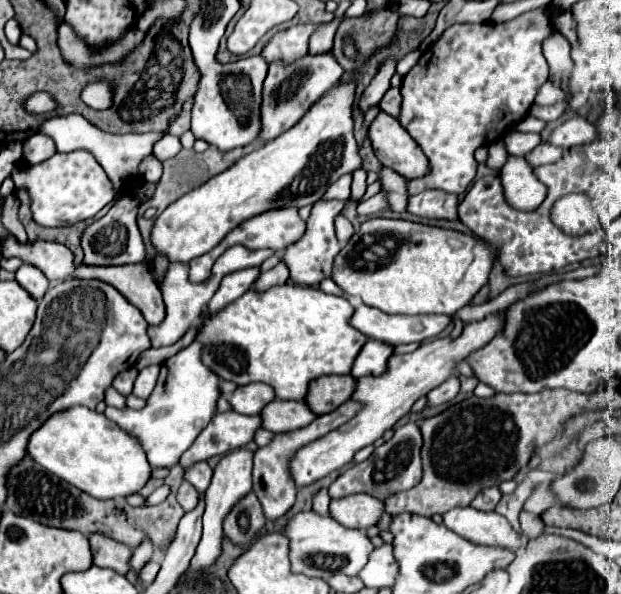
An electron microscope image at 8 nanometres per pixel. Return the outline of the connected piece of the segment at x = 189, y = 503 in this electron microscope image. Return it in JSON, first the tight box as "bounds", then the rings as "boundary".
{"bounds":[177,482,199,512],"boundary":[[[183,482],[181,488],[179,488],[179,494],[177,494],[177,502],[181,504],[181,508],[183,508],[185,512],[189,512],[189,510],[193,510],[195,504],[199,502],[199,492],[197,492],[189,482]]]}

